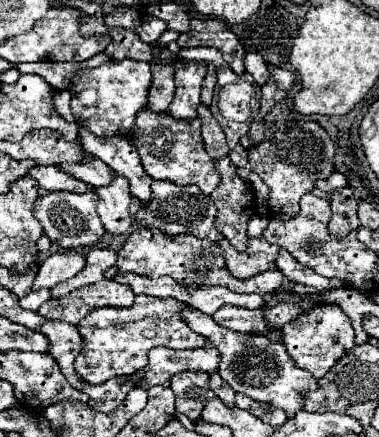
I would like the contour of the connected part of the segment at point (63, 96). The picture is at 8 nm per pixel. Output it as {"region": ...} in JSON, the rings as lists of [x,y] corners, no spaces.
{"region":[[[52,89],[52,103],[54,103],[56,113],[60,113],[60,117],[80,125],[80,121],[76,121],[72,117],[72,111],[70,111],[70,91],[68,89]]]}

